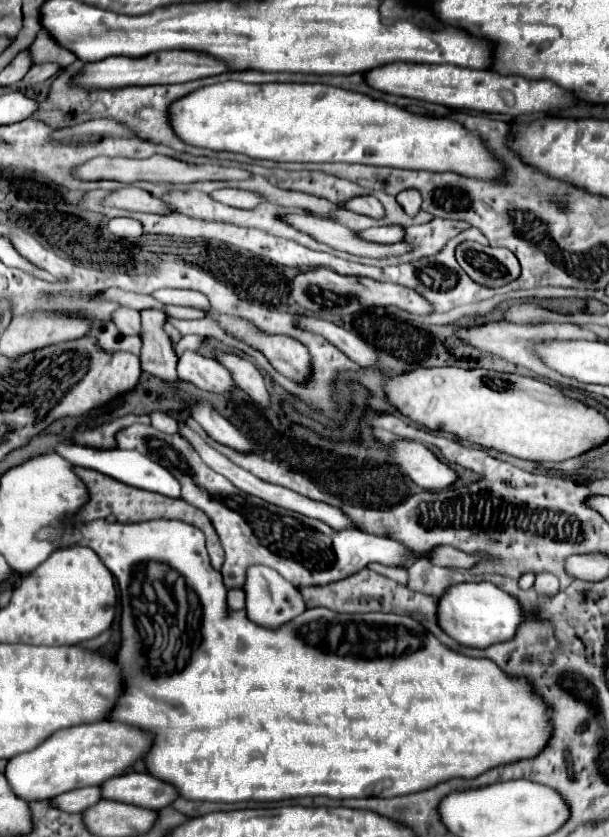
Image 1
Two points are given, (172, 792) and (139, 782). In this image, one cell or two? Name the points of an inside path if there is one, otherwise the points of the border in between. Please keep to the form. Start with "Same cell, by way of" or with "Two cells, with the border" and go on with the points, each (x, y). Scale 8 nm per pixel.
Same cell, by way of (156, 783)

